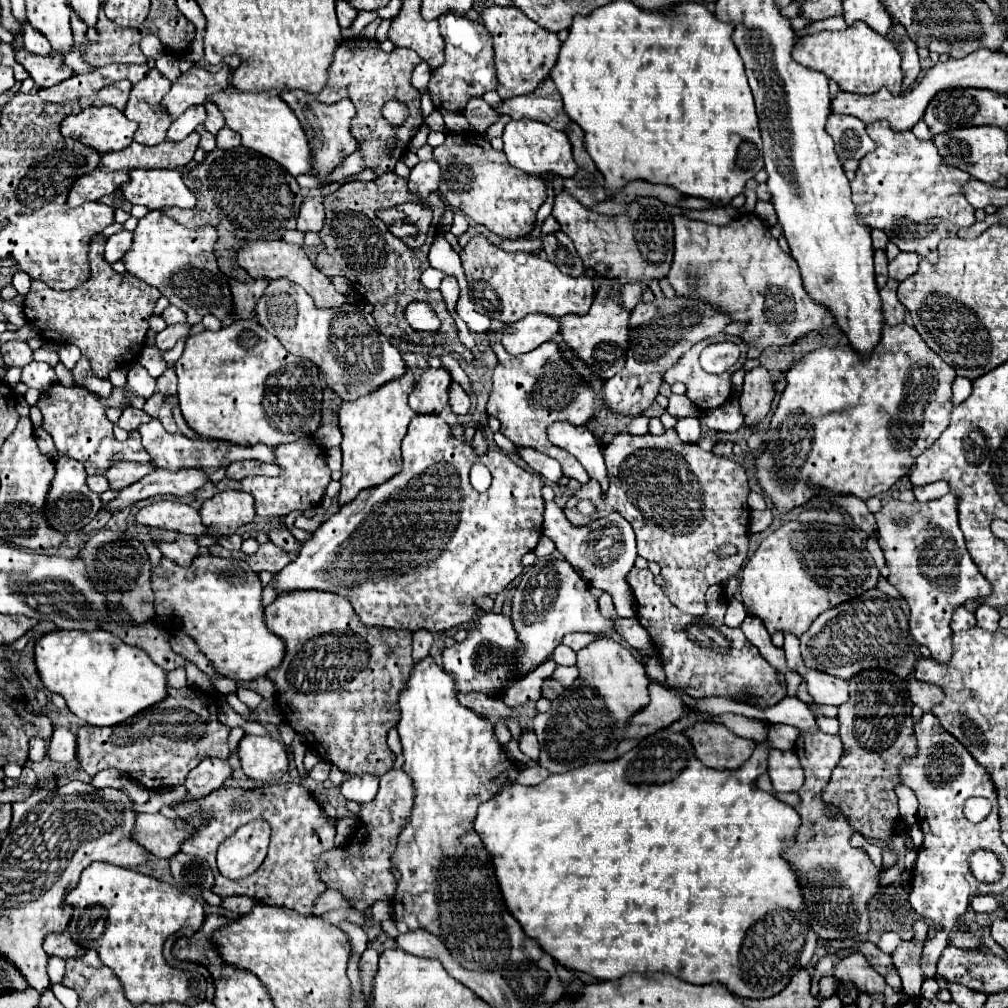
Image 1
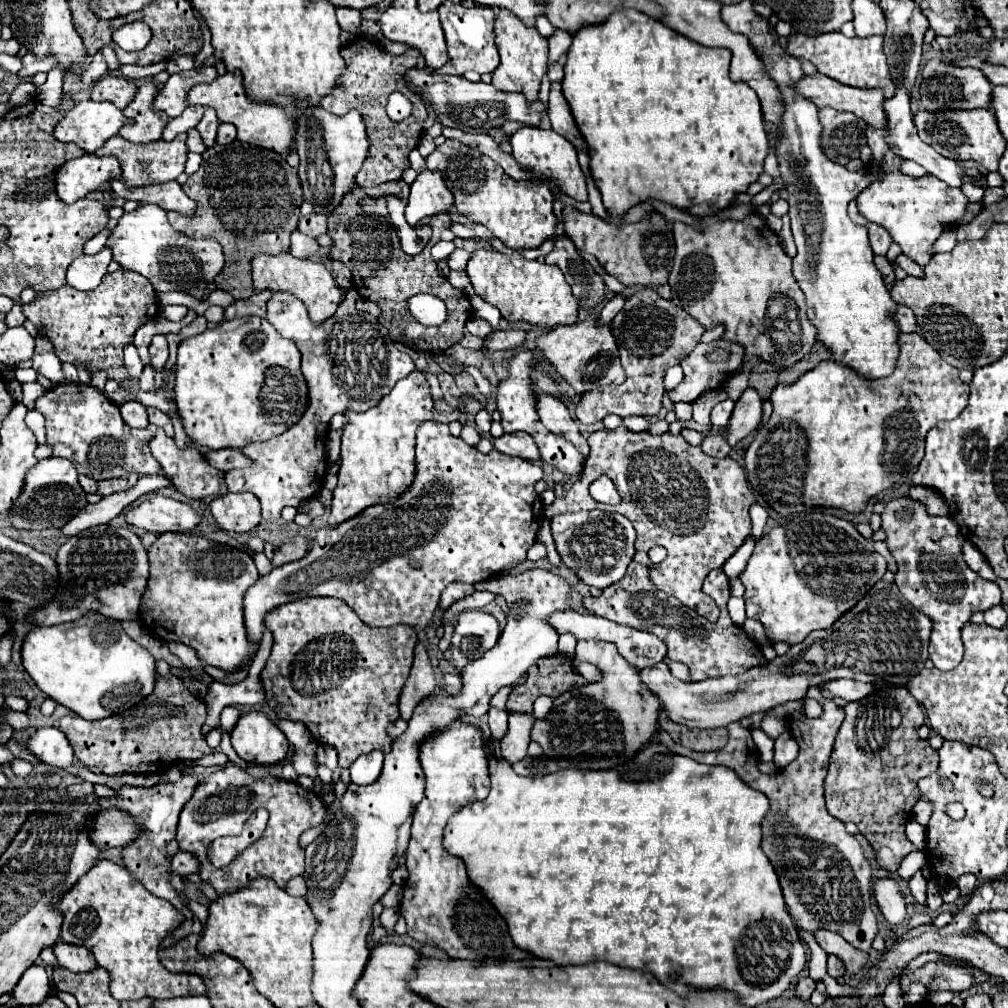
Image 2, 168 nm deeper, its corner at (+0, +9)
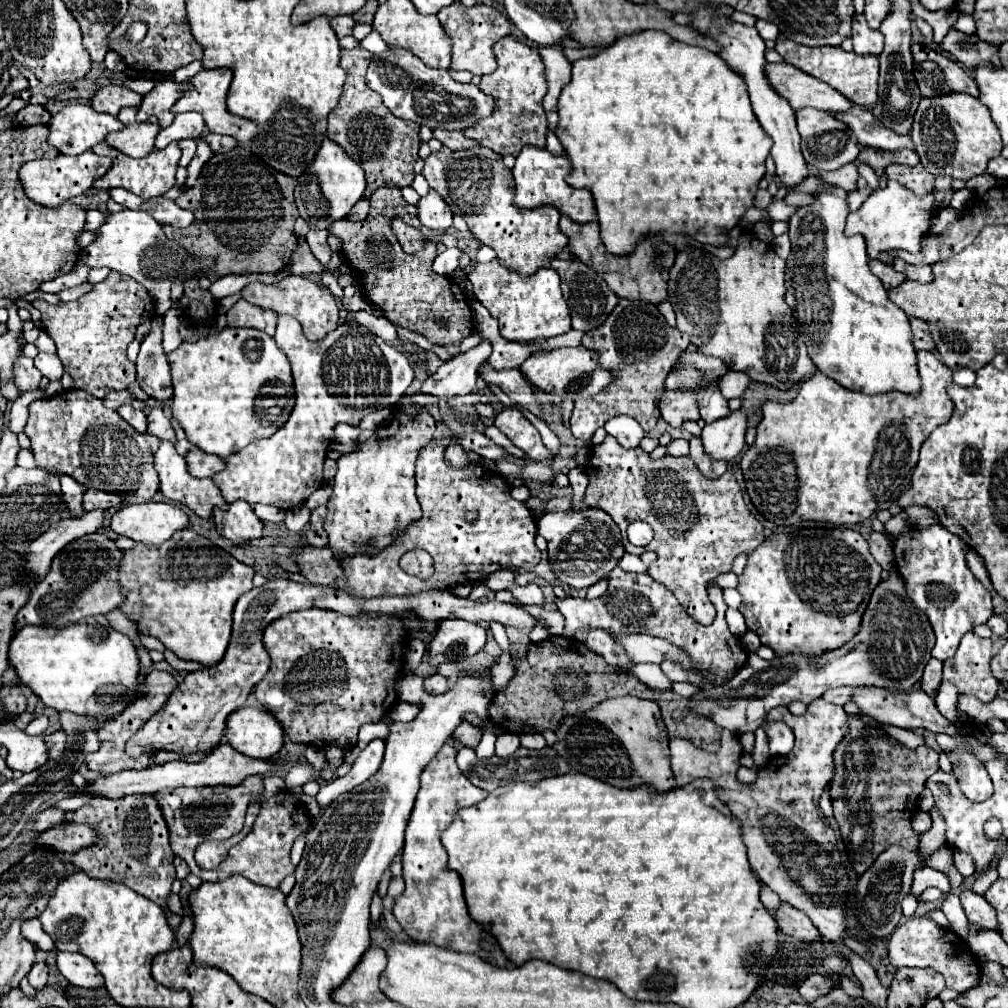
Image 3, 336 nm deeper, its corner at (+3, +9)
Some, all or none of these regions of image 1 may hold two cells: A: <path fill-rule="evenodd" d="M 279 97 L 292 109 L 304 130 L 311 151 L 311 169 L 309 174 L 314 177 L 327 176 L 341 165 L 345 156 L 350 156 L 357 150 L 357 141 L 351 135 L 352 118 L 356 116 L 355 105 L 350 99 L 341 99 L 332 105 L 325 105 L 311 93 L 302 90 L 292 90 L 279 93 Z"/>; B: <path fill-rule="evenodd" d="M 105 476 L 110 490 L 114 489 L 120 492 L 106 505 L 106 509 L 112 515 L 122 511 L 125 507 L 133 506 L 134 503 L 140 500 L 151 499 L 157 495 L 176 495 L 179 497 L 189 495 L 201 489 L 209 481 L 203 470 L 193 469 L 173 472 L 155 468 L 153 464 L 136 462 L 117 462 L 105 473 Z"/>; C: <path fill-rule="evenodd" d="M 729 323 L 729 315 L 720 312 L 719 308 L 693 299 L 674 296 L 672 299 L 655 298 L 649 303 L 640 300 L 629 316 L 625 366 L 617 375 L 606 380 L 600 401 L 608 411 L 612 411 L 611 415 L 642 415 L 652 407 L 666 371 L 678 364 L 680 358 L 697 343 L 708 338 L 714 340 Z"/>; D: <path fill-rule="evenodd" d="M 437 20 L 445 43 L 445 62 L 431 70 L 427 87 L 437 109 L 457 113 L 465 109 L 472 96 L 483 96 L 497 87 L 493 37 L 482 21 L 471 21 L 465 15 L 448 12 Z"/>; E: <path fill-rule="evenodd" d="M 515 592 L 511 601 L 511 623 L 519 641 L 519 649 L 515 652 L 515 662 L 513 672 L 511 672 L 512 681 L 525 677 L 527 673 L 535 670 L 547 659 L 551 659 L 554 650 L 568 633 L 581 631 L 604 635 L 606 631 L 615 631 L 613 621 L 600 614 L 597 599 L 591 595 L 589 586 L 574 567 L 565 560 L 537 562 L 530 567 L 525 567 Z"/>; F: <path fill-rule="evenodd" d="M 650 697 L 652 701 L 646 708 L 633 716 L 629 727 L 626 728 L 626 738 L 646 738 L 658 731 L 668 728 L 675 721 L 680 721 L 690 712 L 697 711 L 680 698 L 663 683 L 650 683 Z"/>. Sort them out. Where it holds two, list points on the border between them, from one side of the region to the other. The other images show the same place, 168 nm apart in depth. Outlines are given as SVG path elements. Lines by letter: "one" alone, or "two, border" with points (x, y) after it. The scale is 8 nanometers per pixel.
A: one
B: two, border (155, 468), (137, 481), (119, 490)
C: one
D: one
E: one
F: one

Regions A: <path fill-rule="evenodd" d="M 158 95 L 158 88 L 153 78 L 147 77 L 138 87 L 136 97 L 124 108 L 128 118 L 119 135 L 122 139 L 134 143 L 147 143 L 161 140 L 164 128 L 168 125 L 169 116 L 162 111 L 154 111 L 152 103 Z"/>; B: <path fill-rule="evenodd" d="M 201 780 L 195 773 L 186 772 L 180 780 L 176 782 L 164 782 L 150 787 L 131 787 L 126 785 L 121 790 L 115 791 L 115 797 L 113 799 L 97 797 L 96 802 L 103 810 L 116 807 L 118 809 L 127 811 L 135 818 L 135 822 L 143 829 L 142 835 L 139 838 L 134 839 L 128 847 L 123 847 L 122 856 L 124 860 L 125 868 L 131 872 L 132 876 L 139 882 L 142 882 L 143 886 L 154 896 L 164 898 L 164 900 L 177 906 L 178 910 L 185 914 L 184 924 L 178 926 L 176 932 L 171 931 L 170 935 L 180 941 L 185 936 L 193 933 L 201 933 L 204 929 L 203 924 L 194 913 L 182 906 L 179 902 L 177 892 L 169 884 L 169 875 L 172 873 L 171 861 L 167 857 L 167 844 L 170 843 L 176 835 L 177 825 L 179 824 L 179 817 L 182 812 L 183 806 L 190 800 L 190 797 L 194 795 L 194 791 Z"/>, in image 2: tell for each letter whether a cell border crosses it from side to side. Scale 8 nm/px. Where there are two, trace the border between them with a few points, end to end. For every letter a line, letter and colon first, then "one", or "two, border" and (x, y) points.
A: one
B: one

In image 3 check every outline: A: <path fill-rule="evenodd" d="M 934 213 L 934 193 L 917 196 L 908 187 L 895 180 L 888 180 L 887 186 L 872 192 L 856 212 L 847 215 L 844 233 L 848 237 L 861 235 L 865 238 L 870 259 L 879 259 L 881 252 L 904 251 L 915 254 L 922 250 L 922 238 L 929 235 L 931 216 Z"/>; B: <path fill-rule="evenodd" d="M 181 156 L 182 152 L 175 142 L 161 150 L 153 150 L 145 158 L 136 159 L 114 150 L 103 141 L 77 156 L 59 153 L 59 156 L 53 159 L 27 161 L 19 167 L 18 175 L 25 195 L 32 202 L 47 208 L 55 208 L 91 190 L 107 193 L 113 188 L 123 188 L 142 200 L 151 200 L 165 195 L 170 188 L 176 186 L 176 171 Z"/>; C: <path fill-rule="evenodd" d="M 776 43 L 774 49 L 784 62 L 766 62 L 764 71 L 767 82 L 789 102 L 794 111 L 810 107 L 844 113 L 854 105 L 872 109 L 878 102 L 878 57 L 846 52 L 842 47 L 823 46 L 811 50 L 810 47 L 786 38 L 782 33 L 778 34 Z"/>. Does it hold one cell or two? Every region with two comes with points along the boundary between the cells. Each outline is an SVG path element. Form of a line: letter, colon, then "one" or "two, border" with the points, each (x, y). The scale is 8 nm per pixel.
A: one
B: two, border (91, 151), (107, 156), (111, 160), (111, 165), (106, 172), (92, 184), (93, 189)
C: two, border (784, 61), (826, 82), (849, 98), (854, 104)

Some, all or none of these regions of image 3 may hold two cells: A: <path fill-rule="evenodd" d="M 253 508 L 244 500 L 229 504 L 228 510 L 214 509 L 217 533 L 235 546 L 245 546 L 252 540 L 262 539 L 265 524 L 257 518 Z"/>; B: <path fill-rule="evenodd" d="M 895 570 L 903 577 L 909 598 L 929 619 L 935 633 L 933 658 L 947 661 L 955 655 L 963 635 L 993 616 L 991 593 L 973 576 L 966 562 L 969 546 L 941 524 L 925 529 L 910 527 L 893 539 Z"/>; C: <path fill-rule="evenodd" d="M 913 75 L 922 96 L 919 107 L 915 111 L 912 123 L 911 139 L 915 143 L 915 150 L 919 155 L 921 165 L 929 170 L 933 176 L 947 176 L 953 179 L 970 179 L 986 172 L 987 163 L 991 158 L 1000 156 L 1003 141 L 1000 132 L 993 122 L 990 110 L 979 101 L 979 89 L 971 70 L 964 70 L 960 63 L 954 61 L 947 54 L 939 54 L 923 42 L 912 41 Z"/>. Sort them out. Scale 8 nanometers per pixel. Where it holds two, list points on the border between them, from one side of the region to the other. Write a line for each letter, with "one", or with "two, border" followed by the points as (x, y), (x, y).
A: one
B: one
C: two, border (922, 97), (933, 97), (935, 95), (963, 91), (977, 98)

